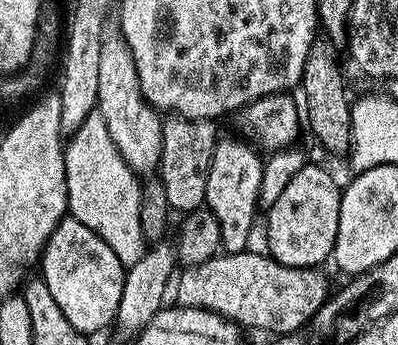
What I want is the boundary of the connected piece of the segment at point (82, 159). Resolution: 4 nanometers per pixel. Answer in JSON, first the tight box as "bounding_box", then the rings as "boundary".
{"bounding_box":[64,109,146,268],"boundary":[[[94,109],[82,122],[82,128],[67,139],[64,147],[66,188],[68,189],[68,214],[77,218],[90,232],[94,232],[118,256],[125,268],[138,264],[146,251],[141,229],[139,202],[141,179],[122,160],[122,152],[114,148],[106,120]]]}

